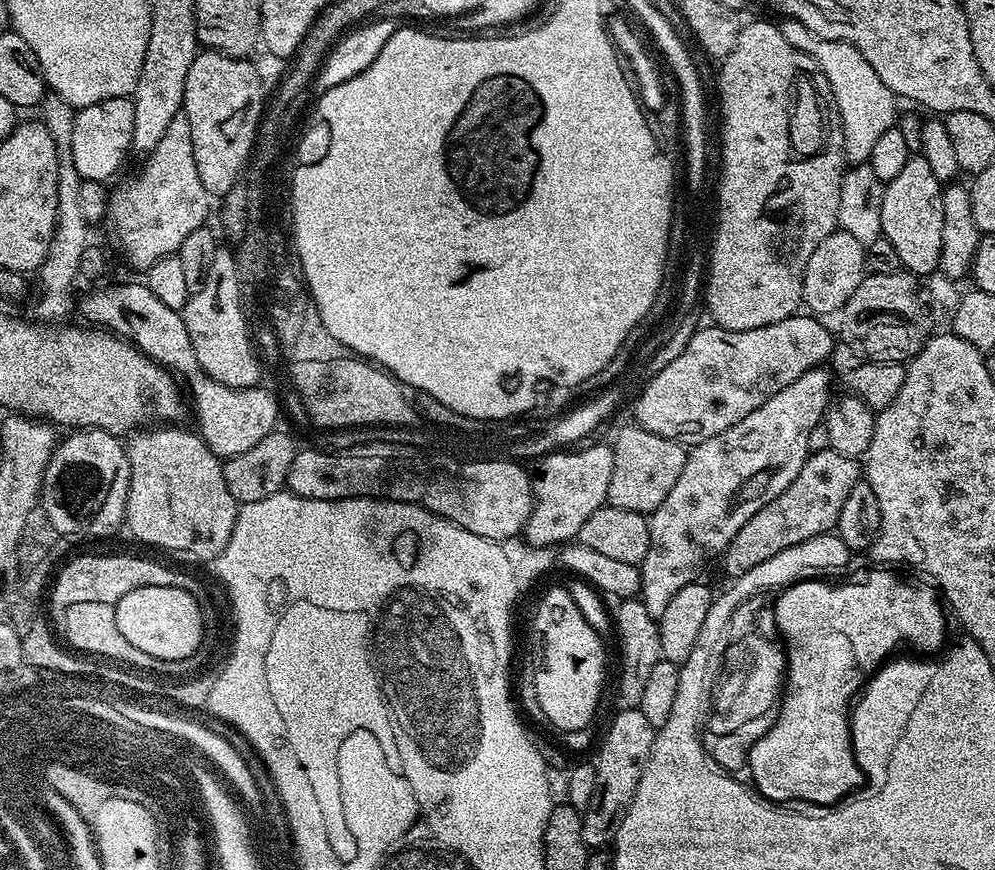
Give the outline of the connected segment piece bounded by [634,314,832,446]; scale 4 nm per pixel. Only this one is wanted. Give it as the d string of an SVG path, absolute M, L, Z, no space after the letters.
M797 314L782 318L782 322L774 322L770 326L758 326L754 330L735 332L709 326L693 336L689 335L681 353L640 388L634 400L635 423L650 430L650 434L678 440L685 446L701 444L706 442L706 438L714 438L714 434L722 434L722 430L742 422L750 410L758 410L766 398L774 398L774 394L790 386L794 378L802 378L806 370L819 368L825 363L824 359L832 352L832 336L827 326L819 322L815 315Z

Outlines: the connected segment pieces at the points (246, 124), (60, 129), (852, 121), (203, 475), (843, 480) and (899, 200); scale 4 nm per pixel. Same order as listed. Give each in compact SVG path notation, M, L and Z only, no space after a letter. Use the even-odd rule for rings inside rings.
M200 50L190 66L190 74L186 74L182 114L190 122L198 178L202 178L202 186L206 186L212 198L223 198L237 187L236 179L239 176L241 179L249 163L258 125L266 108L264 84L252 62L248 58Z
M55 94L45 95L42 101L42 123L46 130L50 130L50 138L54 138L54 146L58 150L58 214L54 234L50 238L50 250L38 269L40 276L40 293L32 304L31 315L37 321L45 324L55 325L64 322L74 312L74 296L72 300L72 287L76 280L81 279L78 266L82 263L82 254L88 249L90 237L90 223L82 214L81 209L81 187L83 180L74 166L74 150L70 150L70 141L74 139L74 118L76 112L66 103L61 96ZM68 316L68 317L67 317Z
M791 18L779 21L782 34L790 46L802 50L826 74L830 82L832 97L836 103L836 114L840 117L840 129L844 135L844 159L849 165L867 164L870 153L874 151L876 139L897 123L897 97L878 78L874 66L862 58L862 54L853 46L841 40L827 40L802 26L802 22Z
M153 426L135 433L127 441L130 486L124 524L144 546L159 543L175 548L191 548L200 554L200 562L212 562L213 553L219 552L228 539L229 529L236 521L238 505L226 487L221 457L215 456L195 431L187 432L180 427L184 426Z
M827 448L824 452L813 452L798 470L798 478L778 494L734 538L724 549L724 572L728 578L746 574L746 570L754 570L758 562L766 562L766 558L774 558L774 554L782 554L782 550L790 550L798 542L806 542L806 538L814 538L831 533L838 522L838 514L842 514L842 505L854 486L861 483L862 468L853 457L843 456Z
M923 154L913 155L902 166L898 178L884 184L881 206L881 230L894 246L903 271L928 278L940 267L942 254L942 182L934 178Z

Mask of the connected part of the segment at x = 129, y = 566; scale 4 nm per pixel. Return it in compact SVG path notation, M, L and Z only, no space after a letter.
M80 556L77 560L70 561L60 573L55 573L54 583L50 588L55 593L56 607L84 600L113 600L116 604L126 598L130 590L142 590L146 586L186 590L186 594L195 597L206 592L205 586L200 585L194 577L179 572L176 569L179 567L144 556Z

